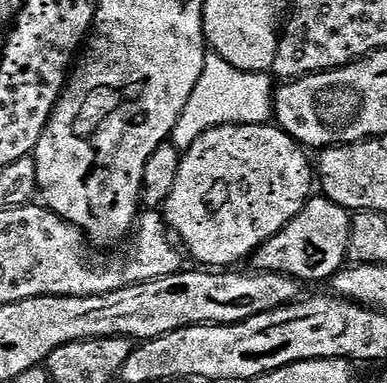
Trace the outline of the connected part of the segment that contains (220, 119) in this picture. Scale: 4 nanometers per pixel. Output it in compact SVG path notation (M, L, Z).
M208 54L201 77L169 136L180 149L194 145L209 129L230 123L266 123L273 115L273 79L270 74L242 71L221 56Z

